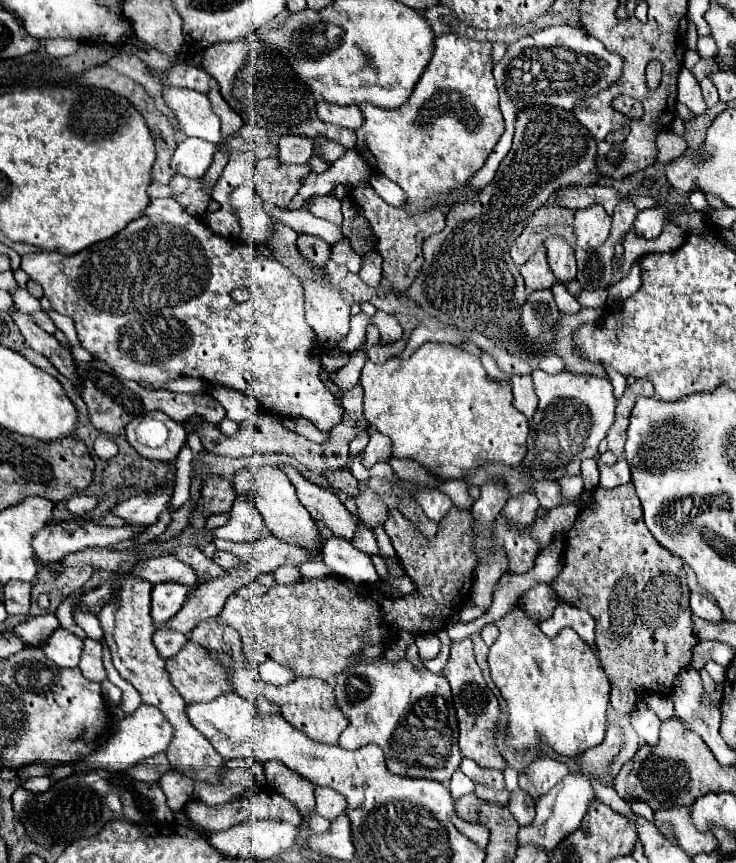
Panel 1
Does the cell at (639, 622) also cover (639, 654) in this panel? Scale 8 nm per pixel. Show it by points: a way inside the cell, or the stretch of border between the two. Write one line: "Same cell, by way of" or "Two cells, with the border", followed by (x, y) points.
Same cell, by way of (641, 655)

